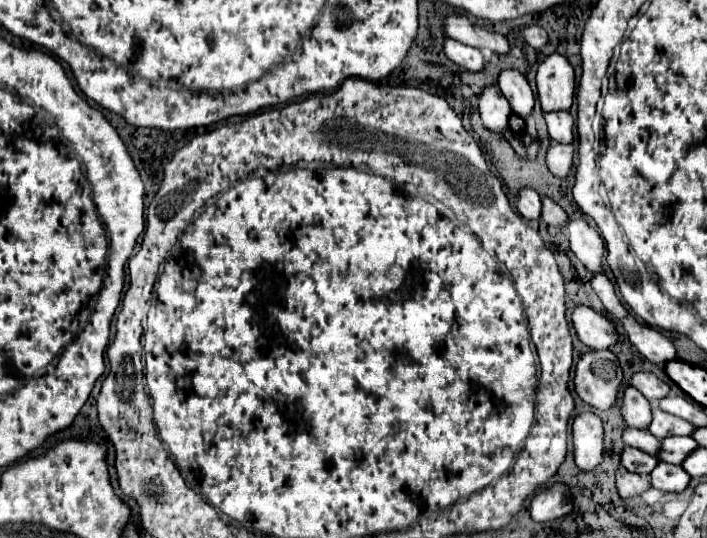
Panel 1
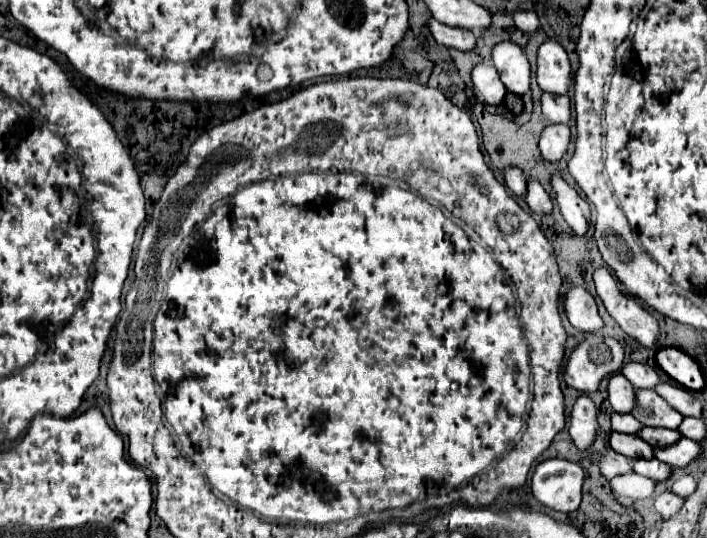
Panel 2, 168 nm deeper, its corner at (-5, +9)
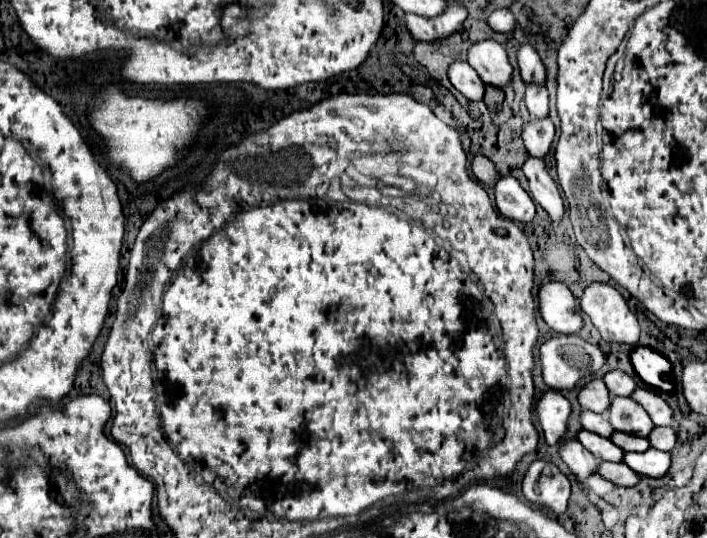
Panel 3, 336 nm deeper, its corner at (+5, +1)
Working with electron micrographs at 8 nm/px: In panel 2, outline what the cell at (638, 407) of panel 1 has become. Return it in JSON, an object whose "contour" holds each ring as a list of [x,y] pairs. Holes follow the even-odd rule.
{"contour":[[[613,375],[609,379],[609,385],[607,385],[607,399],[613,407],[613,411],[619,411],[619,413],[631,413],[631,407],[635,405],[635,389],[631,387],[631,383],[627,383],[627,379],[623,379],[623,375]]]}

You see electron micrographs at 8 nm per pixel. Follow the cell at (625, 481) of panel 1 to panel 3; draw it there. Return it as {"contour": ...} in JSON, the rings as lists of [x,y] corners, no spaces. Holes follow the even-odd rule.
{"contour":[[[577,439],[567,441],[561,449],[559,449],[561,459],[567,463],[567,467],[571,469],[571,473],[579,479],[585,481],[591,473],[597,471],[597,459],[585,449],[581,447],[581,443],[577,443]]]}

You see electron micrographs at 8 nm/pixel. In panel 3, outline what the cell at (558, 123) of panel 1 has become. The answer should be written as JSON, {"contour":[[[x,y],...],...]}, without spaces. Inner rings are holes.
{"contour":[[[527,85],[525,91],[525,105],[533,119],[545,119],[549,117],[549,105],[547,105],[547,89],[541,85]]]}

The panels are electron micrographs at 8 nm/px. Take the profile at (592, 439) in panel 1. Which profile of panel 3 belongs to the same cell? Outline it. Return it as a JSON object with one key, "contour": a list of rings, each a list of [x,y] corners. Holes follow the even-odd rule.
{"contour":[[[547,391],[537,403],[539,425],[549,445],[559,445],[567,433],[567,421],[571,417],[571,403],[559,391]]]}

